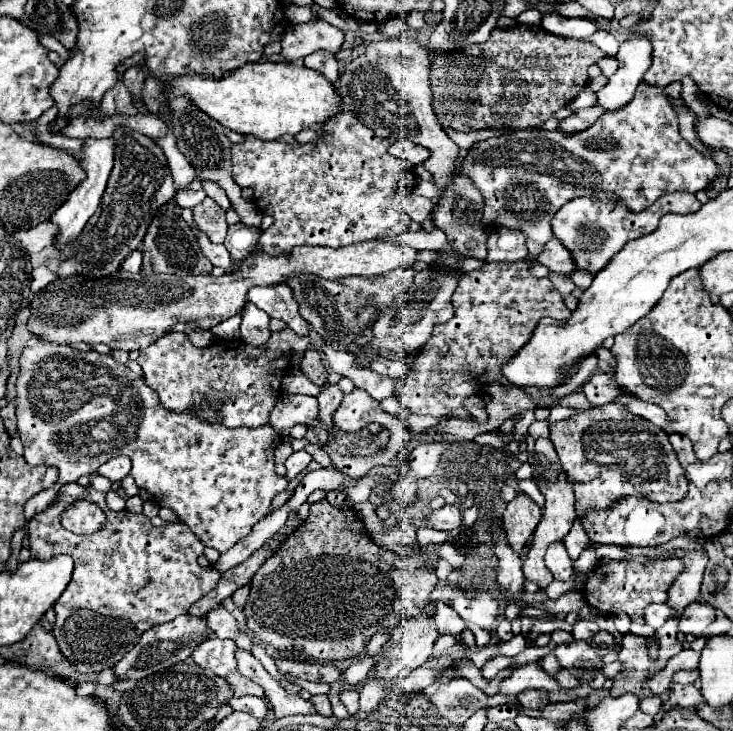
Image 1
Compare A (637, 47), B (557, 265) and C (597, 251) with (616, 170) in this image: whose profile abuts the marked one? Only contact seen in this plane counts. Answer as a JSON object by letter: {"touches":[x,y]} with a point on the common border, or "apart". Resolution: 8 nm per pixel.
{"A":{"touches":[625,104]},"B":{"touches":[543,246]},"C":{"touches":[618,200]}}

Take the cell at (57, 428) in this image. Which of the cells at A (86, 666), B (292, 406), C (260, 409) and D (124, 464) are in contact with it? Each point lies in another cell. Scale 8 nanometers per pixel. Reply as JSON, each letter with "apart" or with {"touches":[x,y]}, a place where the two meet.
{"A":{"touches":[193,532]},"B":{"touches":[275,430]},"C":{"touches":[195,412]},"D":{"touches":[117,456]}}

